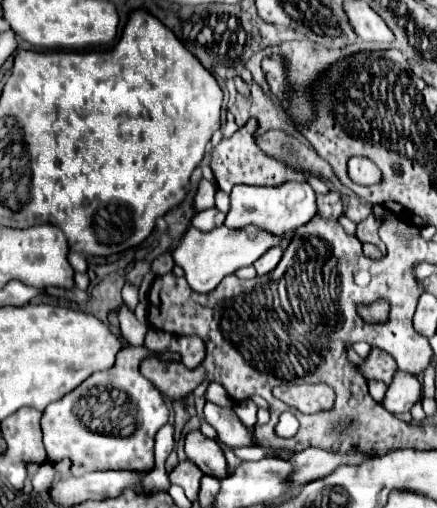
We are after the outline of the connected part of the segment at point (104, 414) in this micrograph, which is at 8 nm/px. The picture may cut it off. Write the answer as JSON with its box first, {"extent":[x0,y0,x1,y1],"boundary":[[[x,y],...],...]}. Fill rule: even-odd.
{"extent":[44,347,182,475],"boundary":[[[126,347],[120,351],[116,365],[108,371],[90,375],[84,383],[80,383],[74,391],[70,391],[64,399],[50,403],[44,411],[44,445],[50,459],[60,461],[68,457],[72,461],[72,475],[84,475],[90,471],[106,471],[106,469],[134,469],[146,471],[154,465],[154,437],[162,425],[168,423],[168,407],[160,395],[160,391],[140,373],[140,363],[148,357],[162,359],[164,363],[178,363],[182,357],[172,351],[150,351],[146,347]]]}

